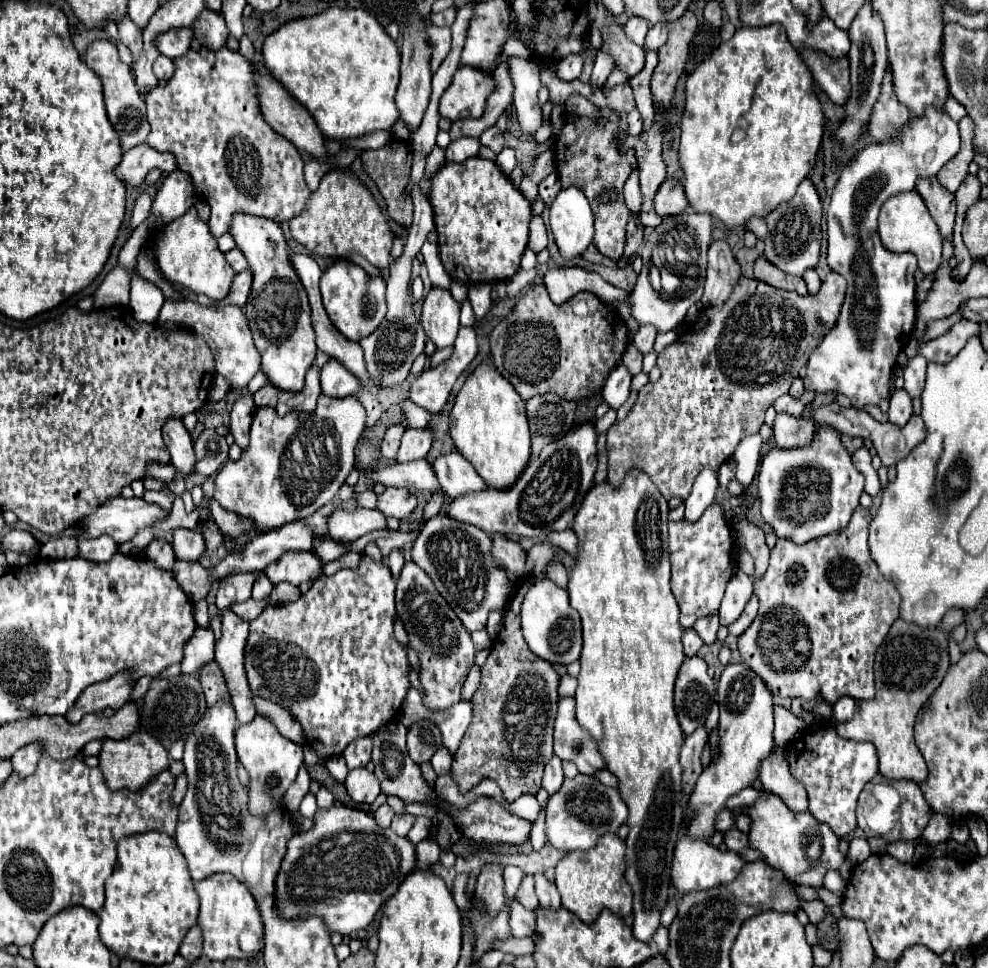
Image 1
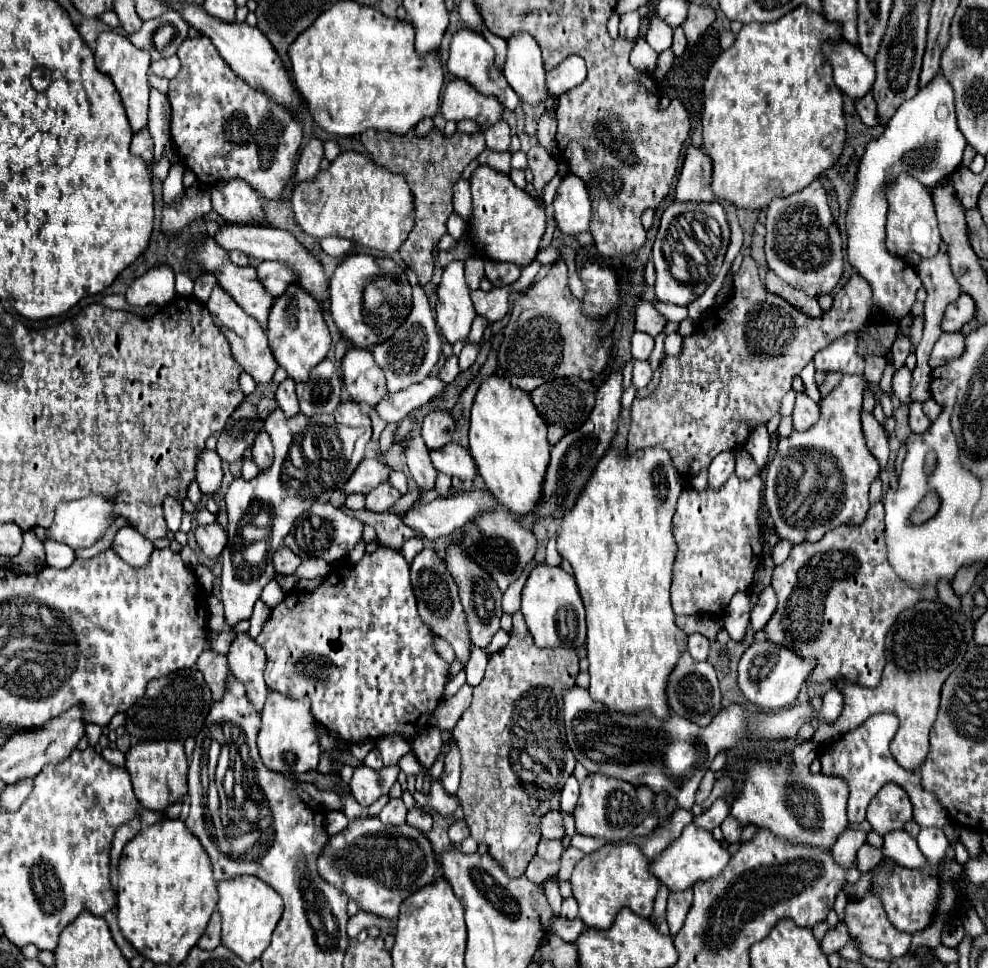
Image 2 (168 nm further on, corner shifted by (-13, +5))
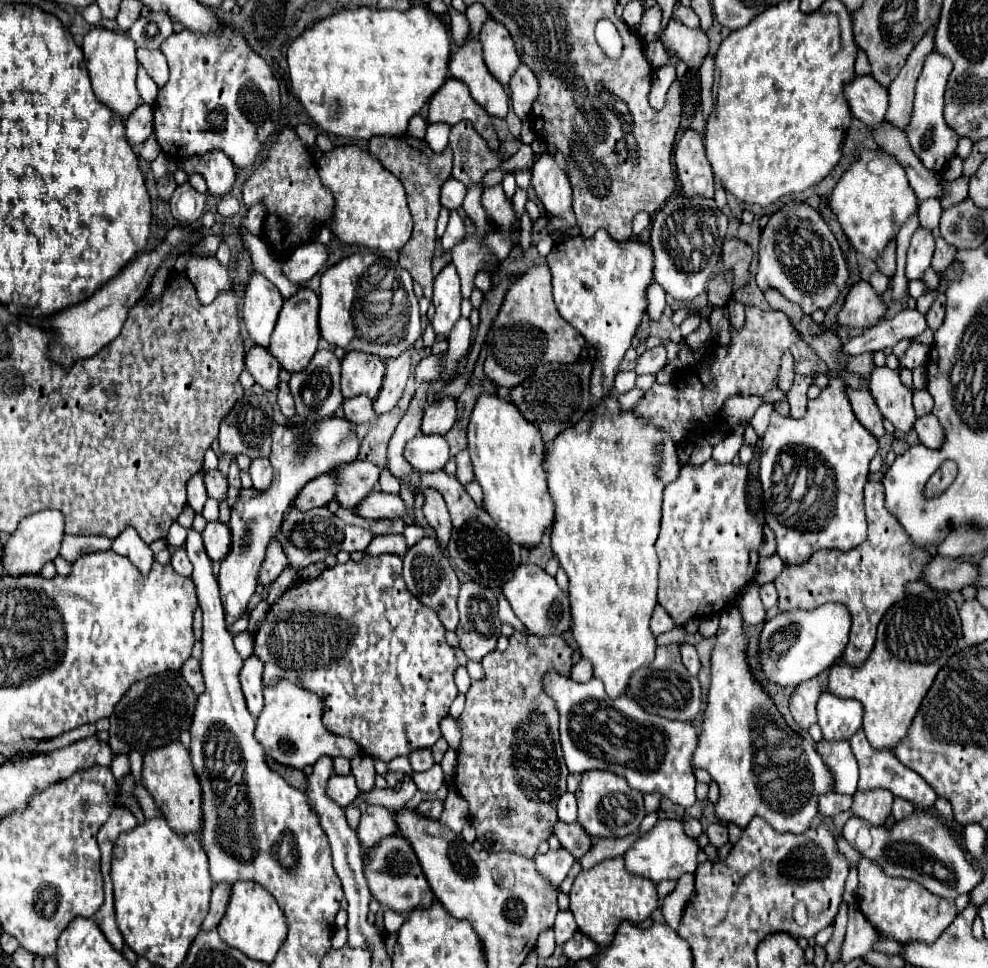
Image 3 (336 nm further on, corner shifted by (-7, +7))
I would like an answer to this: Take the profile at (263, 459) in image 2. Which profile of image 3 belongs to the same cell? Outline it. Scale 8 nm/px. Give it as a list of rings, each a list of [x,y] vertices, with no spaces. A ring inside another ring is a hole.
[[[261,458],[261,460],[253,460],[249,474],[253,478],[253,488],[259,492],[265,492],[271,486],[271,476],[273,476],[273,468],[269,458]]]

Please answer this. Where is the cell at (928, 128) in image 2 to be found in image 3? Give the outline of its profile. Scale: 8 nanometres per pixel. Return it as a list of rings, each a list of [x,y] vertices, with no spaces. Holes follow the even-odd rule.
[[[937,50],[927,54],[923,72],[917,82],[913,118],[909,122],[909,128],[905,130],[907,140],[913,148],[913,152],[917,154],[917,158],[925,164],[925,168],[931,168],[933,172],[941,172],[947,166],[947,162],[955,156],[955,148],[957,148],[957,140],[959,140],[959,136],[947,126],[945,116],[943,116],[943,92],[945,92],[951,70],[953,70],[953,64],[947,56],[941,56]]]

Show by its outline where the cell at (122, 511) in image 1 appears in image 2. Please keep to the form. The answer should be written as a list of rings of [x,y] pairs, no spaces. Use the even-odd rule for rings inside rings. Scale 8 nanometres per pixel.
[[[91,494],[91,496],[81,498],[81,500],[73,500],[73,502],[67,502],[67,504],[59,504],[57,510],[55,510],[53,526],[47,530],[47,538],[53,538],[57,542],[63,542],[63,544],[67,544],[73,550],[89,548],[117,520],[115,508],[117,508],[117,500],[115,498],[103,498],[101,494]]]

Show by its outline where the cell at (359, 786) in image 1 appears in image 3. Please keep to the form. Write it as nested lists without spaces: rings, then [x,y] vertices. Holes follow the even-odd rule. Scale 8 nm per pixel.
[[[335,774],[327,782],[327,796],[341,808],[347,808],[357,798],[357,794],[359,794],[359,790],[357,790],[355,778],[351,774],[347,774],[347,776]]]

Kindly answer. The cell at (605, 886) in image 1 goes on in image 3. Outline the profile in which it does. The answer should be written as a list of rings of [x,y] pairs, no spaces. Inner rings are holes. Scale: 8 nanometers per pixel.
[[[617,856],[611,860],[603,860],[601,864],[581,872],[575,878],[569,910],[573,912],[577,926],[585,936],[589,936],[599,946],[609,946],[621,922],[643,922],[653,914],[657,906],[659,898],[655,884],[649,880],[641,880],[641,876],[629,876],[629,872],[625,872],[625,862],[621,860],[621,856]]]

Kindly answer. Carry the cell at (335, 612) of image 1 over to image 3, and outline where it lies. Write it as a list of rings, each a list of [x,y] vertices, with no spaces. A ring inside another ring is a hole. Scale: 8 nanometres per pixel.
[[[363,554],[361,562],[353,562],[349,560],[347,564],[335,564],[331,568],[325,568],[317,578],[313,580],[301,580],[299,584],[291,586],[275,604],[271,604],[269,612],[265,614],[259,630],[255,632],[255,656],[265,664],[265,672],[263,672],[263,684],[271,686],[277,684],[281,678],[293,680],[297,682],[301,688],[315,692],[321,700],[325,700],[325,712],[323,712],[323,720],[325,726],[329,728],[329,732],[337,734],[337,736],[345,736],[351,738],[353,742],[357,742],[361,746],[361,750],[375,758],[375,760],[383,760],[383,762],[391,762],[397,756],[409,756],[413,750],[417,748],[431,748],[439,736],[439,722],[449,716],[449,706],[457,696],[457,686],[455,686],[455,670],[459,668],[459,662],[455,658],[455,650],[447,644],[445,640],[445,628],[441,624],[441,620],[437,618],[437,614],[423,606],[405,586],[403,580],[403,560],[397,554]],[[325,618],[327,624],[331,628],[339,628],[339,636],[347,636],[349,638],[349,646],[325,646]]]

